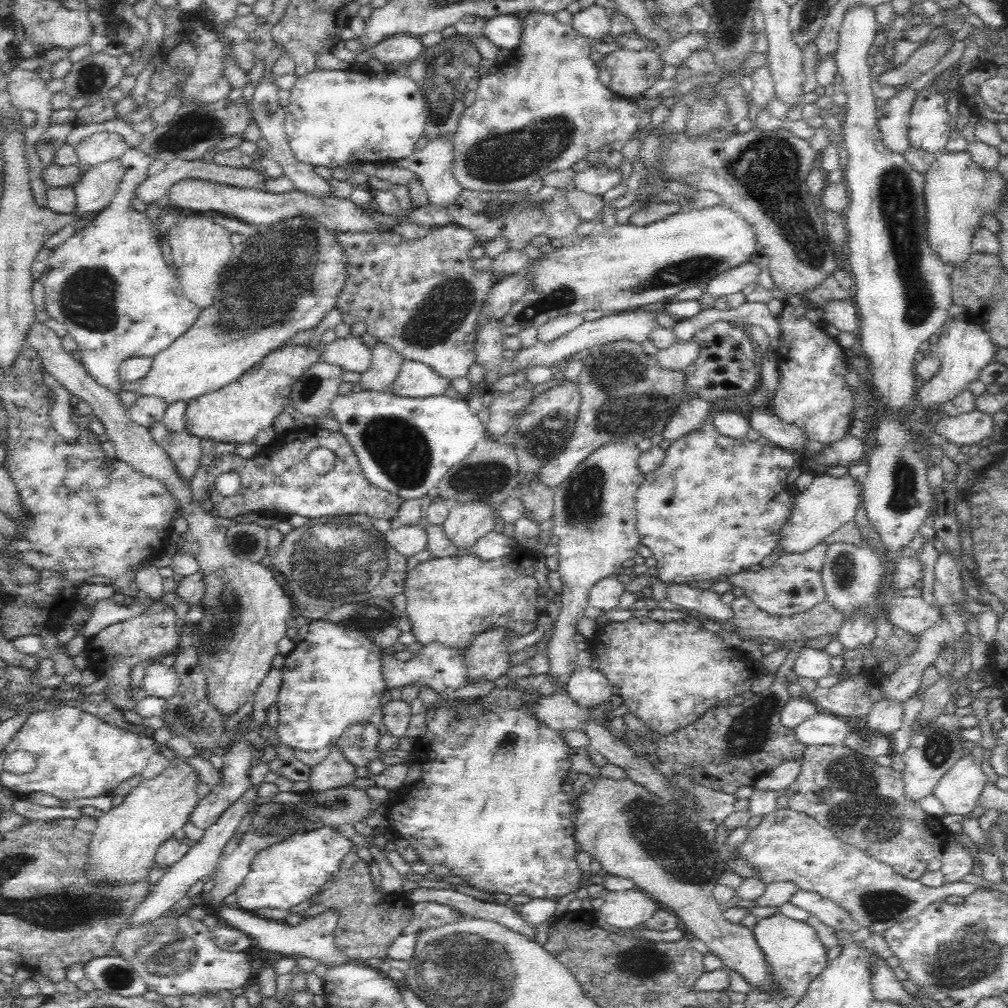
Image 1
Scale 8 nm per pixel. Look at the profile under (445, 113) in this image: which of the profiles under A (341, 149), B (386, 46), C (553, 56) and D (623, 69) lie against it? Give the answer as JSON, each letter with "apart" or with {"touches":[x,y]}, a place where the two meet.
{"A":{"touches":[423,101]},"B":{"touches":[418,55]},"C":{"touches":[458,121]},"D":"apart"}

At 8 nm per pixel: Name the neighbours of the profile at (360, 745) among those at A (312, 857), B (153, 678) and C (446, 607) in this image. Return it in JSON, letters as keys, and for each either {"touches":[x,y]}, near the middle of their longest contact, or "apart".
{"A":"apart","B":"apart","C":"apart"}

